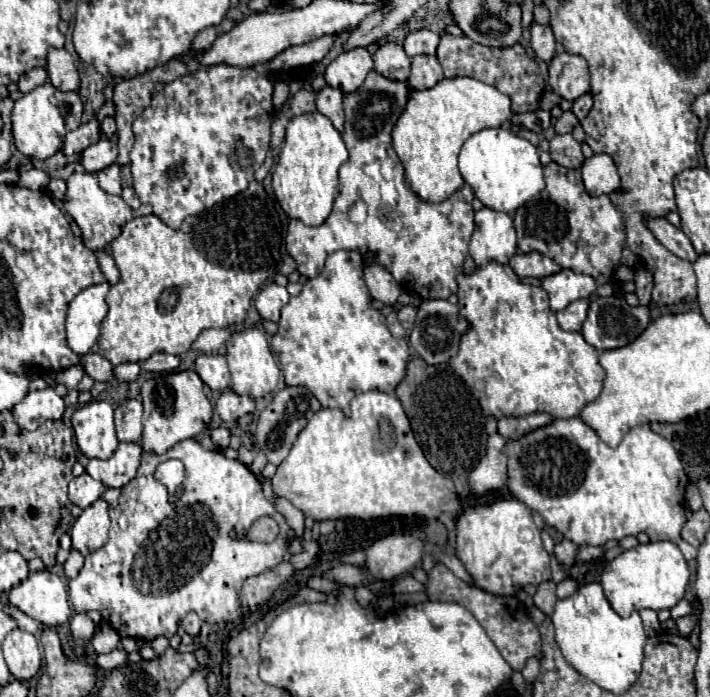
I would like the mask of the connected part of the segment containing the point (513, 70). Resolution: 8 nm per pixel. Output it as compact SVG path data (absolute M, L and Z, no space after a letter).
M442 35L438 43L436 57L444 69L446 79L454 77L472 77L478 81L484 81L488 85L494 85L500 89L500 93L508 95L512 101L512 113L528 113L538 109L540 95L544 91L544 79L540 75L538 63L526 53L526 49L516 43L512 47L502 47L502 49L492 49L474 43L468 37L454 37L454 35Z

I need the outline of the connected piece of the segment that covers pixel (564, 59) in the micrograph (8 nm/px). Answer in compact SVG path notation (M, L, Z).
M560 53L548 63L548 85L562 99L574 101L590 91L588 63L580 55Z

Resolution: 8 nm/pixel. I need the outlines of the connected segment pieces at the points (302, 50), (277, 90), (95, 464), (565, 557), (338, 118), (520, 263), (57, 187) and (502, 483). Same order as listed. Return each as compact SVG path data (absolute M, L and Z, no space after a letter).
M322 35L310 43L288 47L268 63L268 69L282 71L282 69L294 69L294 67L318 63L330 53L330 49L334 47L334 41L336 41L336 35Z
M284 81L276 83L276 85L274 85L274 107L280 109L280 105L282 105L288 97L290 97L290 87L288 87L288 83L284 83Z
M120 443L110 459L106 461L90 459L86 465L86 473L92 479L104 483L106 487L120 489L134 479L140 467L140 457L142 457L142 447L138 443L132 445Z
M562 539L560 543L556 543L554 553L556 553L558 561L562 561L564 565L572 565L576 549L578 549L578 545L574 545L570 539Z
M324 87L318 93L318 97L316 97L318 111L322 115L326 115L340 133L344 131L344 107L342 107L342 99L344 99L344 93L340 93L340 89L332 89L332 87Z
M532 251L532 253L516 253L510 259L510 267L520 277L548 277L548 275L560 271L560 265L556 265L552 259L544 257L538 251Z
M50 179L48 193L50 193L54 199L62 201L62 197L64 197L64 191L66 191L66 183L64 183L62 179Z
M498 433L488 437L488 453L470 473L470 491L474 497L484 493L498 493L506 487L506 457L502 455L506 439Z

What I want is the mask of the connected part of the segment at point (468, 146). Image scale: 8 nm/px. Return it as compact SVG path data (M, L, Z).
M502 127L474 133L460 151L458 167L464 181L474 189L474 195L486 207L504 213L514 213L520 205L524 205L546 187L538 147Z

